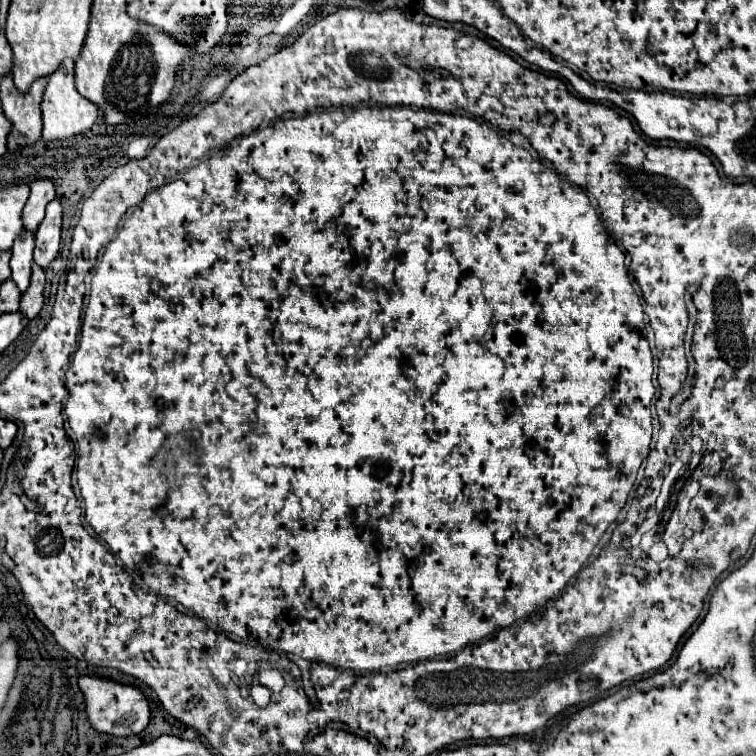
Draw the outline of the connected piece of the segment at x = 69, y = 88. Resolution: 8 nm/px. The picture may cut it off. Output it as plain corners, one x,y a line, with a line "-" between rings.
67,58
57,72
49,76
49,84
43,94
41,102
43,112
43,140
45,142
57,142
57,140
71,140
83,132
87,132
95,118
97,118
97,106
89,100
85,100
77,90
73,82
73,60

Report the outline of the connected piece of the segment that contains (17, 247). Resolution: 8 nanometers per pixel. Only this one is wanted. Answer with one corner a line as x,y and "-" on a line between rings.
27,230
17,236
13,248
11,248
11,270
13,270
13,282
21,292
29,288
31,278
31,266
33,266
33,248
35,248
35,236

